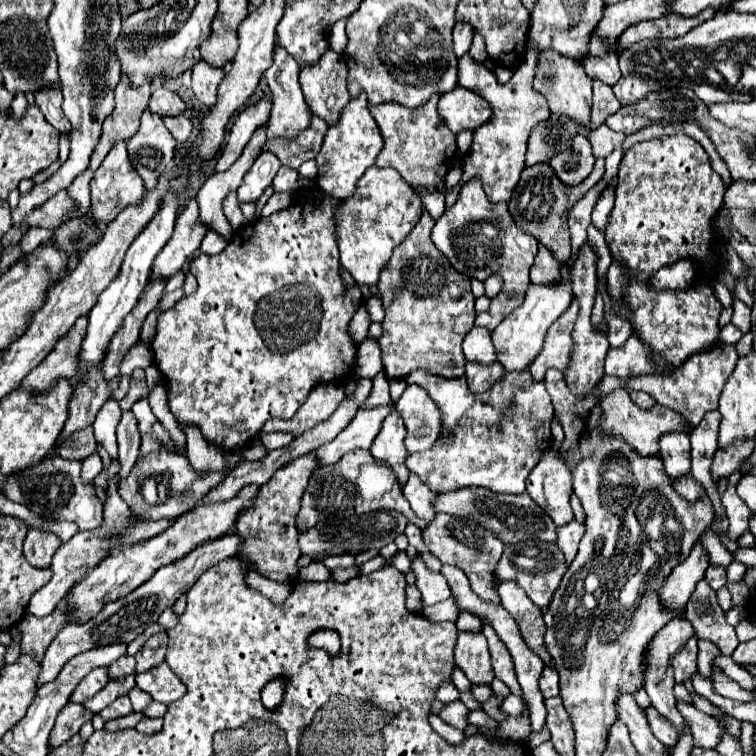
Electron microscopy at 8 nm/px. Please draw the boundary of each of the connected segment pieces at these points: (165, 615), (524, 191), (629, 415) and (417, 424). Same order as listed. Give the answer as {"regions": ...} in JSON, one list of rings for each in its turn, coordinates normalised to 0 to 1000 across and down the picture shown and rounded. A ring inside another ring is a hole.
{"regions":[[[[228,803],[220,804],[220,807],[214,810],[213,815],[209,817],[209,824],[217,833],[231,829],[231,825],[235,824],[235,816],[231,815]]],[[[791,209],[787,213],[783,230],[765,246],[749,246],[743,238],[738,238],[738,233],[733,230],[733,225],[725,217],[709,217],[701,222],[693,222],[685,246],[680,249],[680,259],[672,267],[675,270],[675,283],[680,286],[683,296],[704,310],[712,320],[722,323],[722,328],[733,336],[733,341],[738,347],[751,347],[754,336],[757,336],[757,325],[754,325],[754,302],[751,302],[751,283],[757,278],[757,272],[788,243],[796,238],[800,230],[800,210]]],[[[817,513],[810,521],[804,521],[799,526],[799,558],[796,566],[799,569],[810,569],[812,574],[820,574],[823,579],[828,579],[828,585],[844,595],[844,601],[854,601],[854,603],[868,603],[870,601],[870,577],[881,574],[881,571],[910,571],[907,558],[902,558],[902,553],[897,553],[897,548],[892,548],[889,542],[881,542],[878,537],[865,537],[865,542],[849,542],[844,540],[836,526],[833,519],[828,513]]],[[[540,508],[521,537],[540,569],[534,582],[540,598],[566,595],[577,585],[585,561],[585,545],[577,532],[553,508]]]]}

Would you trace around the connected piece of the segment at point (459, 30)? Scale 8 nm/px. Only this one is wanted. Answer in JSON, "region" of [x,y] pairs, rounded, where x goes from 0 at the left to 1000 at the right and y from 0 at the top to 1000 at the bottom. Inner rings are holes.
{"region":[[[606,29],[606,32],[601,34],[601,42],[598,42],[598,63],[601,63],[601,71],[603,71],[606,77],[619,69],[622,56],[624,56],[624,48],[627,48],[627,37],[624,37],[622,32]]]}

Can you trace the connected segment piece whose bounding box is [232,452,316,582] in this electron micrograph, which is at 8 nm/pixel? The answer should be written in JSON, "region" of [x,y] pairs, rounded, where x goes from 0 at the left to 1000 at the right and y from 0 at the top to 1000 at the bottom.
{"region":[[[402,601],[399,606],[392,606],[389,611],[378,614],[376,619],[370,619],[362,632],[352,640],[352,643],[344,643],[341,648],[341,656],[336,659],[333,669],[320,675],[310,690],[310,698],[307,698],[307,706],[317,709],[320,712],[320,720],[315,725],[315,733],[312,738],[325,743],[331,751],[336,749],[339,757],[344,757],[347,762],[357,765],[357,767],[365,767],[365,770],[386,770],[392,762],[394,762],[394,701],[392,701],[392,683],[397,677],[397,664],[399,664],[399,653],[402,653],[402,646],[407,640],[407,632],[410,632],[410,624],[413,619],[418,616],[415,611],[415,601]]]}

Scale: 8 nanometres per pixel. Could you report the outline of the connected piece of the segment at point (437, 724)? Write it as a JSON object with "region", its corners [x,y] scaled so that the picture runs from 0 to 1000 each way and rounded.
{"region":[[[577,944],[569,947],[569,960],[571,960],[571,963],[574,963],[590,981],[595,981],[595,984],[606,984],[606,981],[614,979],[611,966],[598,963],[595,958],[590,958],[590,955],[587,955],[582,947],[577,947]]]}

